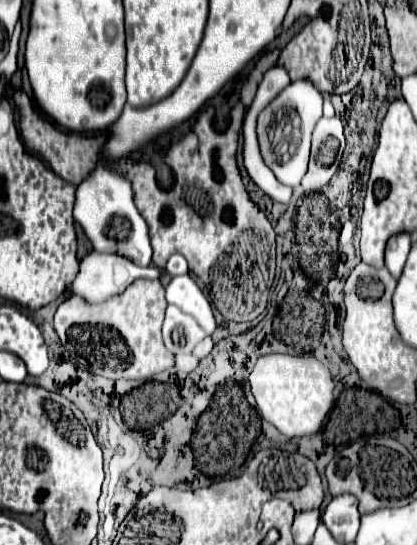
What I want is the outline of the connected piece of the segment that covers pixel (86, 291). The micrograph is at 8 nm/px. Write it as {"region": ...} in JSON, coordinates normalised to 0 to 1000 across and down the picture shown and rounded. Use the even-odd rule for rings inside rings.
{"region":[[[221,461],[221,464],[211,464],[192,479],[192,497],[187,497],[182,512],[173,516],[173,523],[158,530],[158,545],[187,541],[206,556],[249,556],[264,545],[288,541],[326,512],[379,512],[379,508],[384,508],[384,494],[369,490],[369,486],[336,490],[336,486],[317,483],[312,475],[302,475],[302,472],[269,468],[269,464],[230,464],[230,461]]]}

